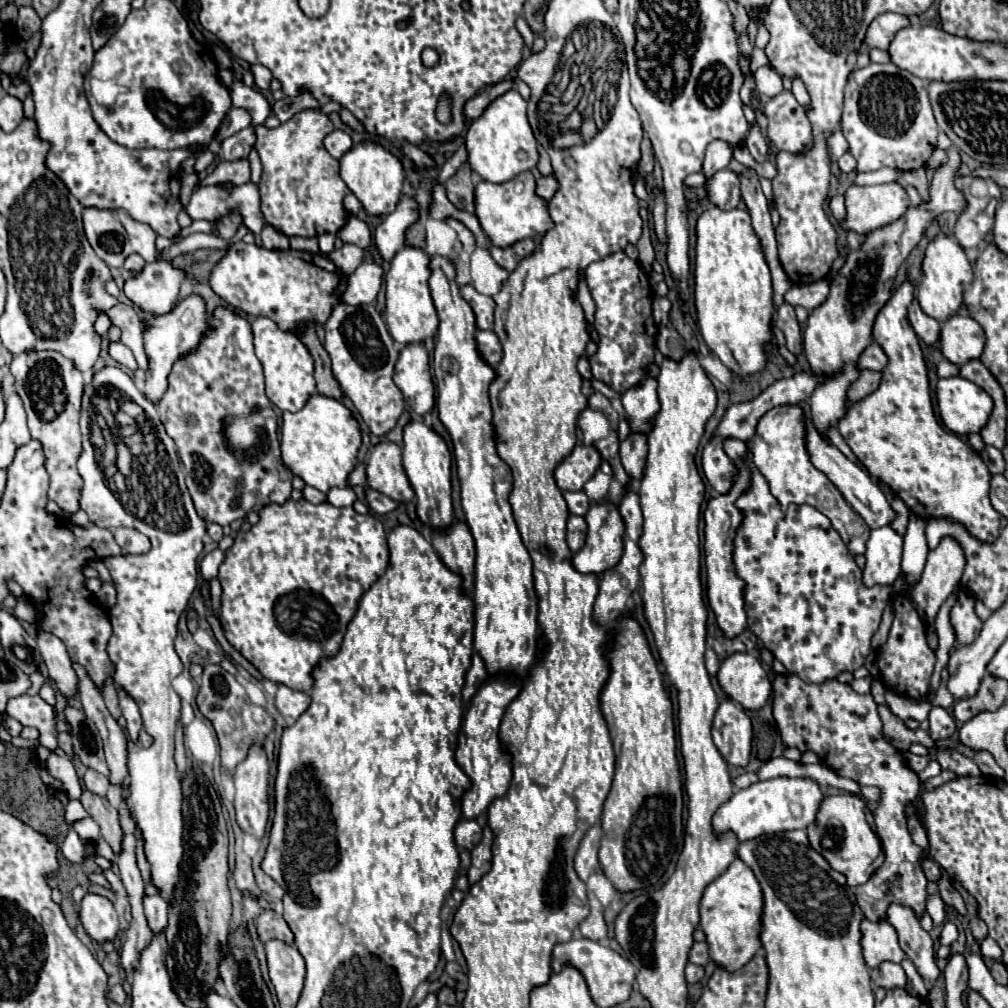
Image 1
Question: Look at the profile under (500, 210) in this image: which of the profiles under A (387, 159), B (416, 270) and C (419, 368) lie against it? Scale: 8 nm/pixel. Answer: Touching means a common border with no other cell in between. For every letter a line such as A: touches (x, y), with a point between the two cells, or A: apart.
A: apart
B: apart
C: apart

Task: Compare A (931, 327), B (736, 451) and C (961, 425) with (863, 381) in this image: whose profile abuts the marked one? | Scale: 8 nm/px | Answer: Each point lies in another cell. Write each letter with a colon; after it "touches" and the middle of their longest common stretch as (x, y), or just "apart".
A: apart
B: apart
C: apart

